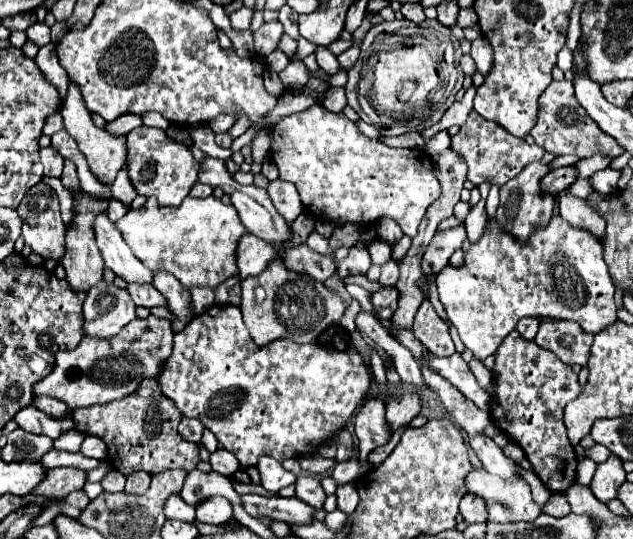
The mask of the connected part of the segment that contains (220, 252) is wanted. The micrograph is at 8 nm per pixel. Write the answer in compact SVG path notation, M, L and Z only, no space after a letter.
M214 195L206 199L186 197L178 207L160 205L148 197L140 209L130 209L116 227L122 231L134 255L152 271L168 271L186 287L218 287L228 277L238 275L236 249L248 233L234 205L224 205Z

